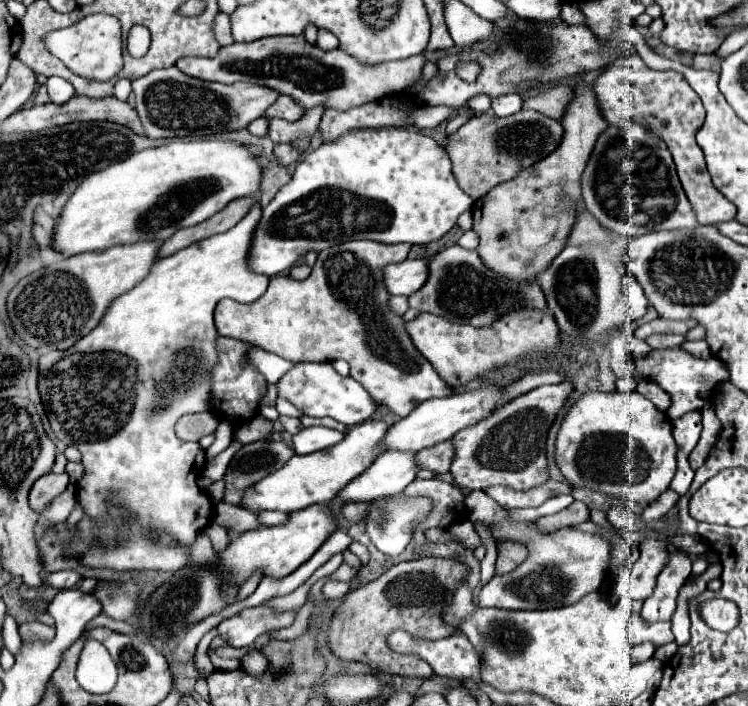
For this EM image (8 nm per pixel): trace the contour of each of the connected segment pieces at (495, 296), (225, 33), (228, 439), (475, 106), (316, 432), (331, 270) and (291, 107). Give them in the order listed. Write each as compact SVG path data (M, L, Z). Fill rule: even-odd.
M455 244L431 256L427 266L429 266L429 278L425 286L409 296L409 308L415 308L419 312L437 314L457 324L489 326L499 316L519 306L531 304L531 308L539 308L539 310L547 308L543 290L537 286L537 282L531 282L527 286L519 286L513 282L509 284L505 278L485 268L485 264L481 262L475 250L465 250Z
M219 12L217 18L215 18L215 24L213 24L213 34L217 38L217 42L221 46L227 46L233 42L233 36L231 36L231 26L229 26L229 16Z
M221 420L215 433L213 444L205 451L208 461L213 460L217 454L225 450L232 442L233 424L227 420Z
M479 94L479 96L471 98L471 100L465 104L465 108L471 108L475 114L483 114L483 112L487 112L487 110L491 108L491 98Z
M311 426L311 428L303 428L299 434L293 436L293 448L297 454L311 454L335 446L339 440L343 440L343 432L323 426Z
M351 240L351 242L343 242L343 244L337 244L337 246L331 246L323 252L319 252L317 256L317 262L313 266L313 272L307 280L301 280L301 282L295 282L291 276L275 276L271 278L269 282L269 288L267 292L251 302L251 304L239 304L235 300L221 300L215 308L215 326L217 326L217 332L219 336L229 336L229 338L237 338L237 340L247 340L267 352L273 352L285 360L291 360L291 362L331 362L335 358L343 358L349 362L351 366L351 378L355 378L357 382L361 382L369 394L373 396L373 400L379 404L379 406L387 406L393 414L397 414L399 418L405 418L409 416L421 402L429 400L429 398L443 398L443 396L449 396L453 394L453 390L439 378L439 374L433 370L433 366L415 350L409 334L405 332L405 322L401 316L397 316L395 312L391 312L391 308L387 306L387 294L383 290L383 266L391 264L391 262L403 262L409 254L409 244L379 244L379 242L369 242L369 240Z
M279 96L277 102L267 110L265 116L273 116L273 118L283 118L289 122L295 122L303 116L303 108L299 108L299 104L295 104L289 96Z

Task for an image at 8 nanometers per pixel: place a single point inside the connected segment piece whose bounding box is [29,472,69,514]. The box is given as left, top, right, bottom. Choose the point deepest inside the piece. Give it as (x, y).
(48, 487)

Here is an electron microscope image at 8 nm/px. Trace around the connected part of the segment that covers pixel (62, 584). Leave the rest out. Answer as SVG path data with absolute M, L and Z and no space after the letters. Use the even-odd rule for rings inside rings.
M63 570L45 576L45 584L53 588L73 588L73 584L77 584L79 580L83 580L83 576L75 570Z

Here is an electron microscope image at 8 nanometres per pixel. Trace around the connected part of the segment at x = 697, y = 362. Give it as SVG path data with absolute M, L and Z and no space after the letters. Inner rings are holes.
M665 348L651 350L647 356L635 362L643 377L661 384L661 388L671 396L671 406L667 408L667 416L679 418L691 410L701 410L707 402L711 402L713 386L721 380L727 380L727 368L723 368L721 360L697 358L681 348Z

